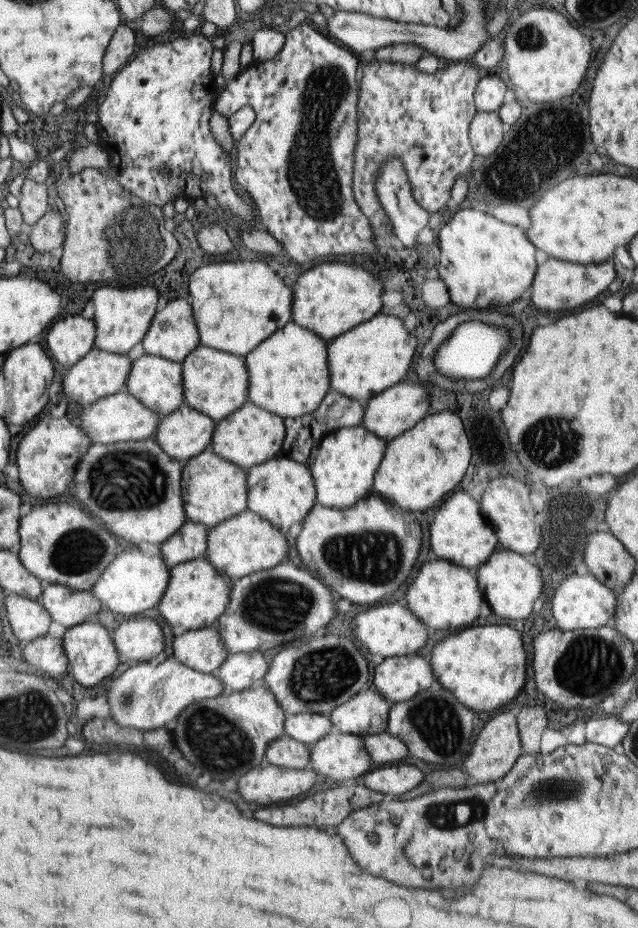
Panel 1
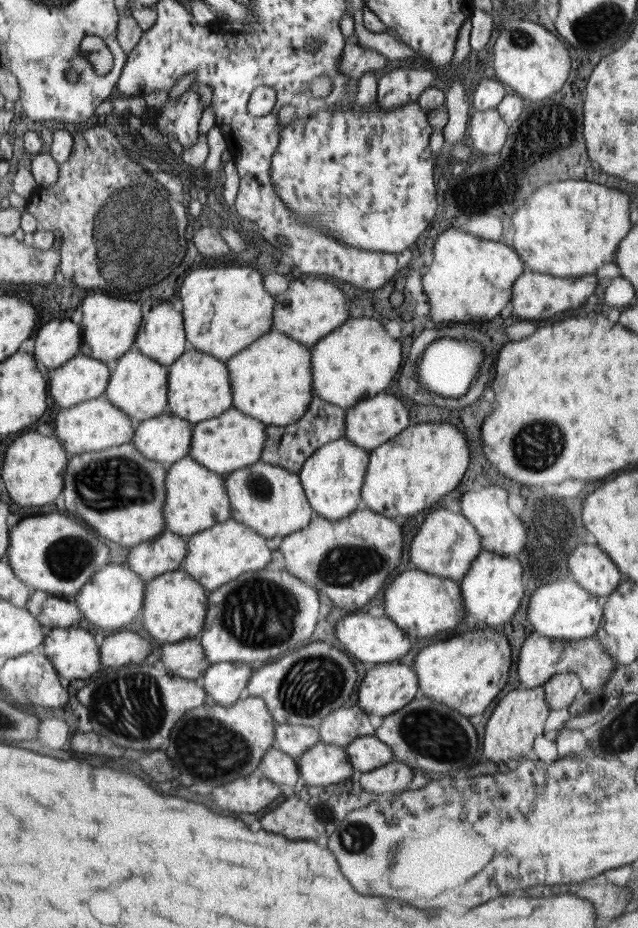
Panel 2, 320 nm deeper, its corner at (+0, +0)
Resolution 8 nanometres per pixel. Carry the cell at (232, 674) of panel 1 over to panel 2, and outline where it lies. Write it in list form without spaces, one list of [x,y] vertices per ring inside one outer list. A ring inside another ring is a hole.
[[[232,661],[211,664],[199,681],[218,705],[228,706],[240,698],[251,676],[250,663]]]

